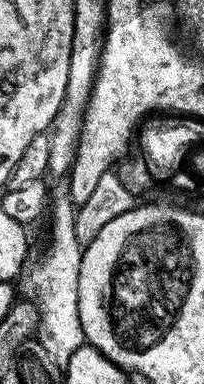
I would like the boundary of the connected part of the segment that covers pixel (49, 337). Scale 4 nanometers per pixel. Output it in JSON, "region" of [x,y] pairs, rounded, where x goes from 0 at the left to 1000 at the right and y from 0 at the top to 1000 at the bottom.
{"region":[[[289,479],[250,505],[250,620],[230,661],[113,734],[127,773],[162,773],[196,820],[176,883],[221,904],[270,948],[314,958],[358,917],[422,893],[392,833],[387,729],[407,680],[407,641],[377,615],[373,534],[358,531],[319,479]]]}

